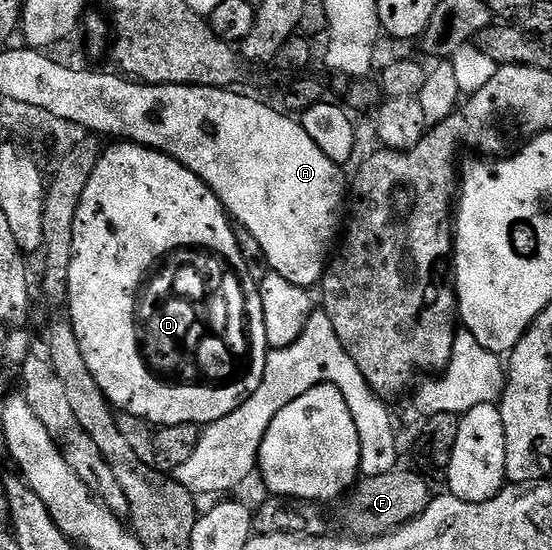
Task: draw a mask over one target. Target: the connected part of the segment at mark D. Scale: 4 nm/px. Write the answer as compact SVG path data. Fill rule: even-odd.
M114 144L114 147L107 149L102 158L96 164L96 172L88 180L88 188L84 188L84 196L80 200L80 208L76 212L76 224L74 225L74 235L72 236L72 268L68 268L68 307L70 306L70 315L68 321L74 327L76 340L80 340L80 352L84 352L84 360L88 363L88 372L100 384L104 396L110 402L110 405L117 408L123 414L131 414L137 418L143 418L155 426L175 426L176 424L193 424L195 427L202 428L212 422L218 422L221 418L226 418L234 411L244 398L250 398L252 392L260 384L264 376L266 367L266 355L268 347L266 345L266 336L264 333L264 310L261 287L259 283L252 280L248 274L247 265L244 260L238 256L238 245L236 236L232 233L232 222L228 217L221 200L215 196L206 185L204 185L191 170L184 168L184 164L177 162L175 158L169 158L167 154L161 154L158 150L150 150L147 146L136 146L133 144ZM138 362L142 362L142 367L146 370L146 376L138 380Z

